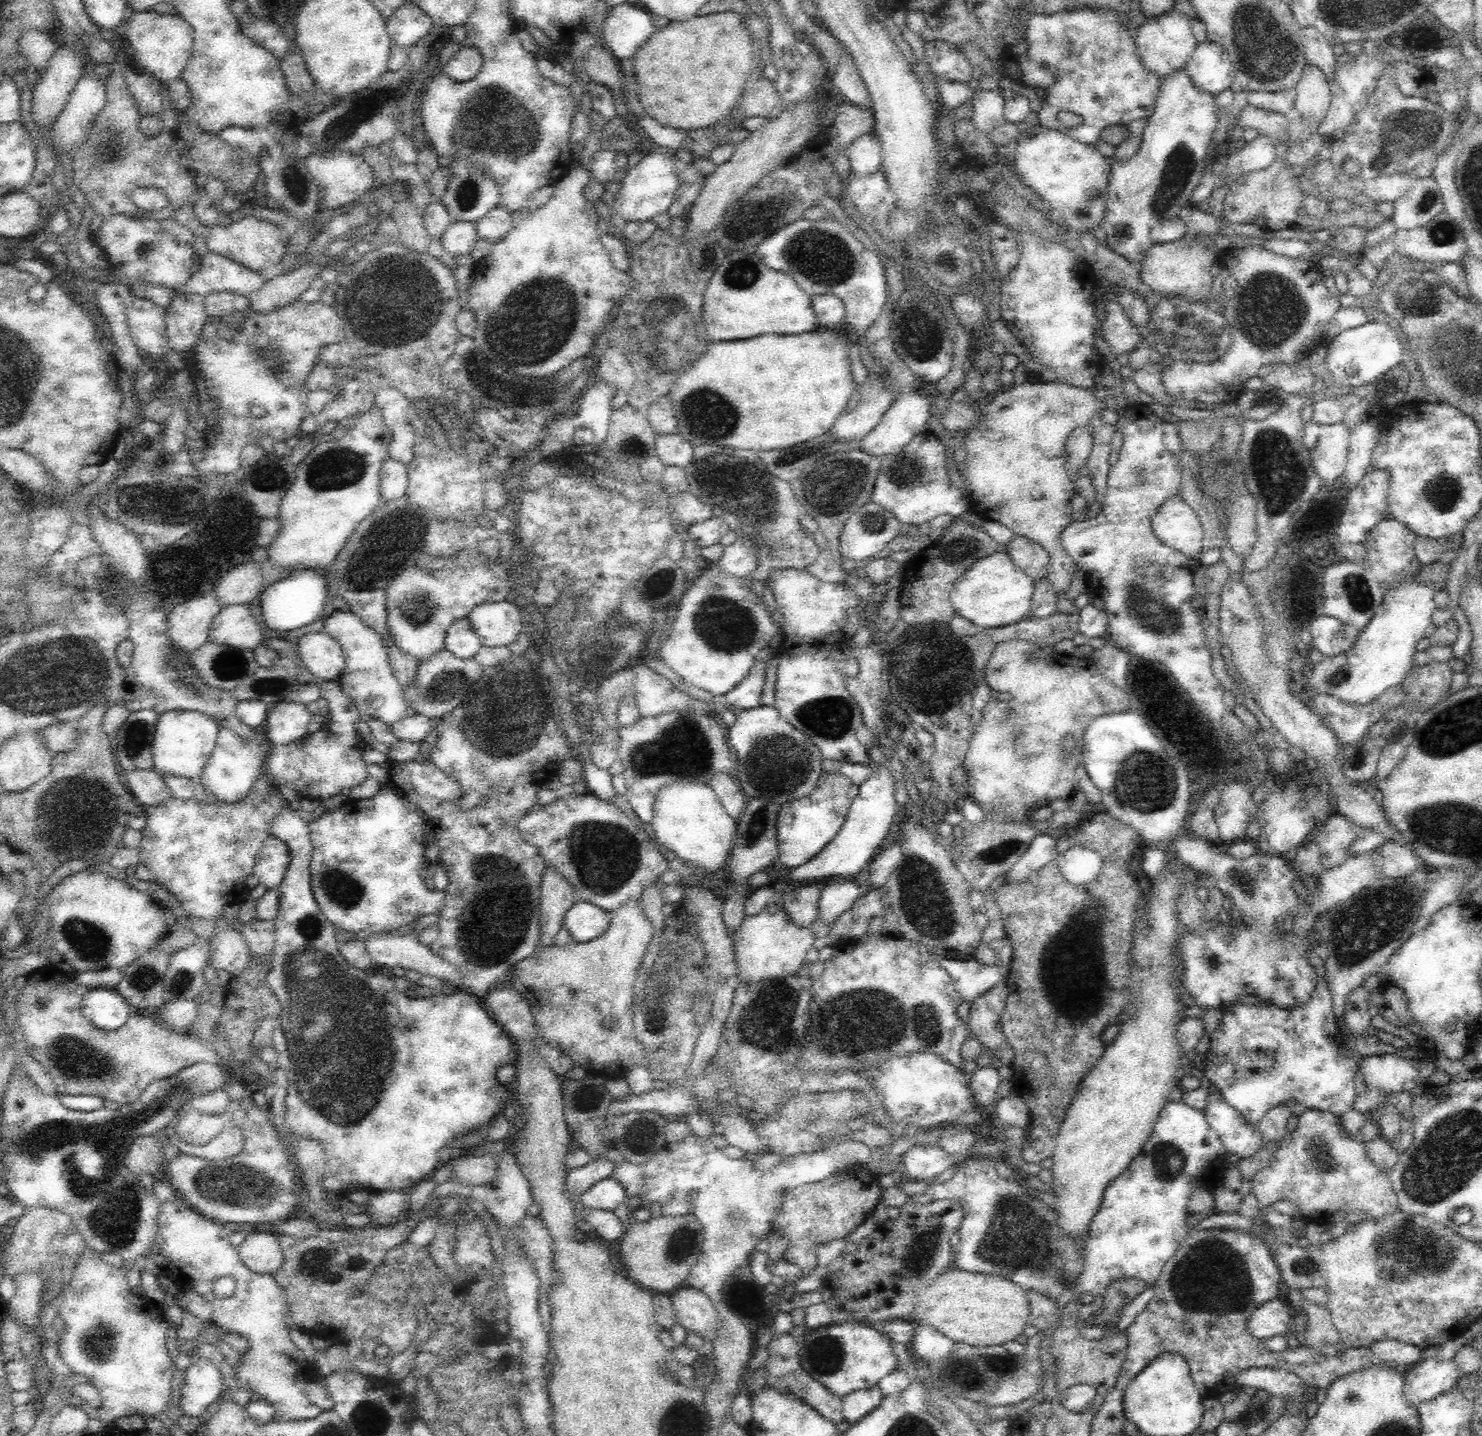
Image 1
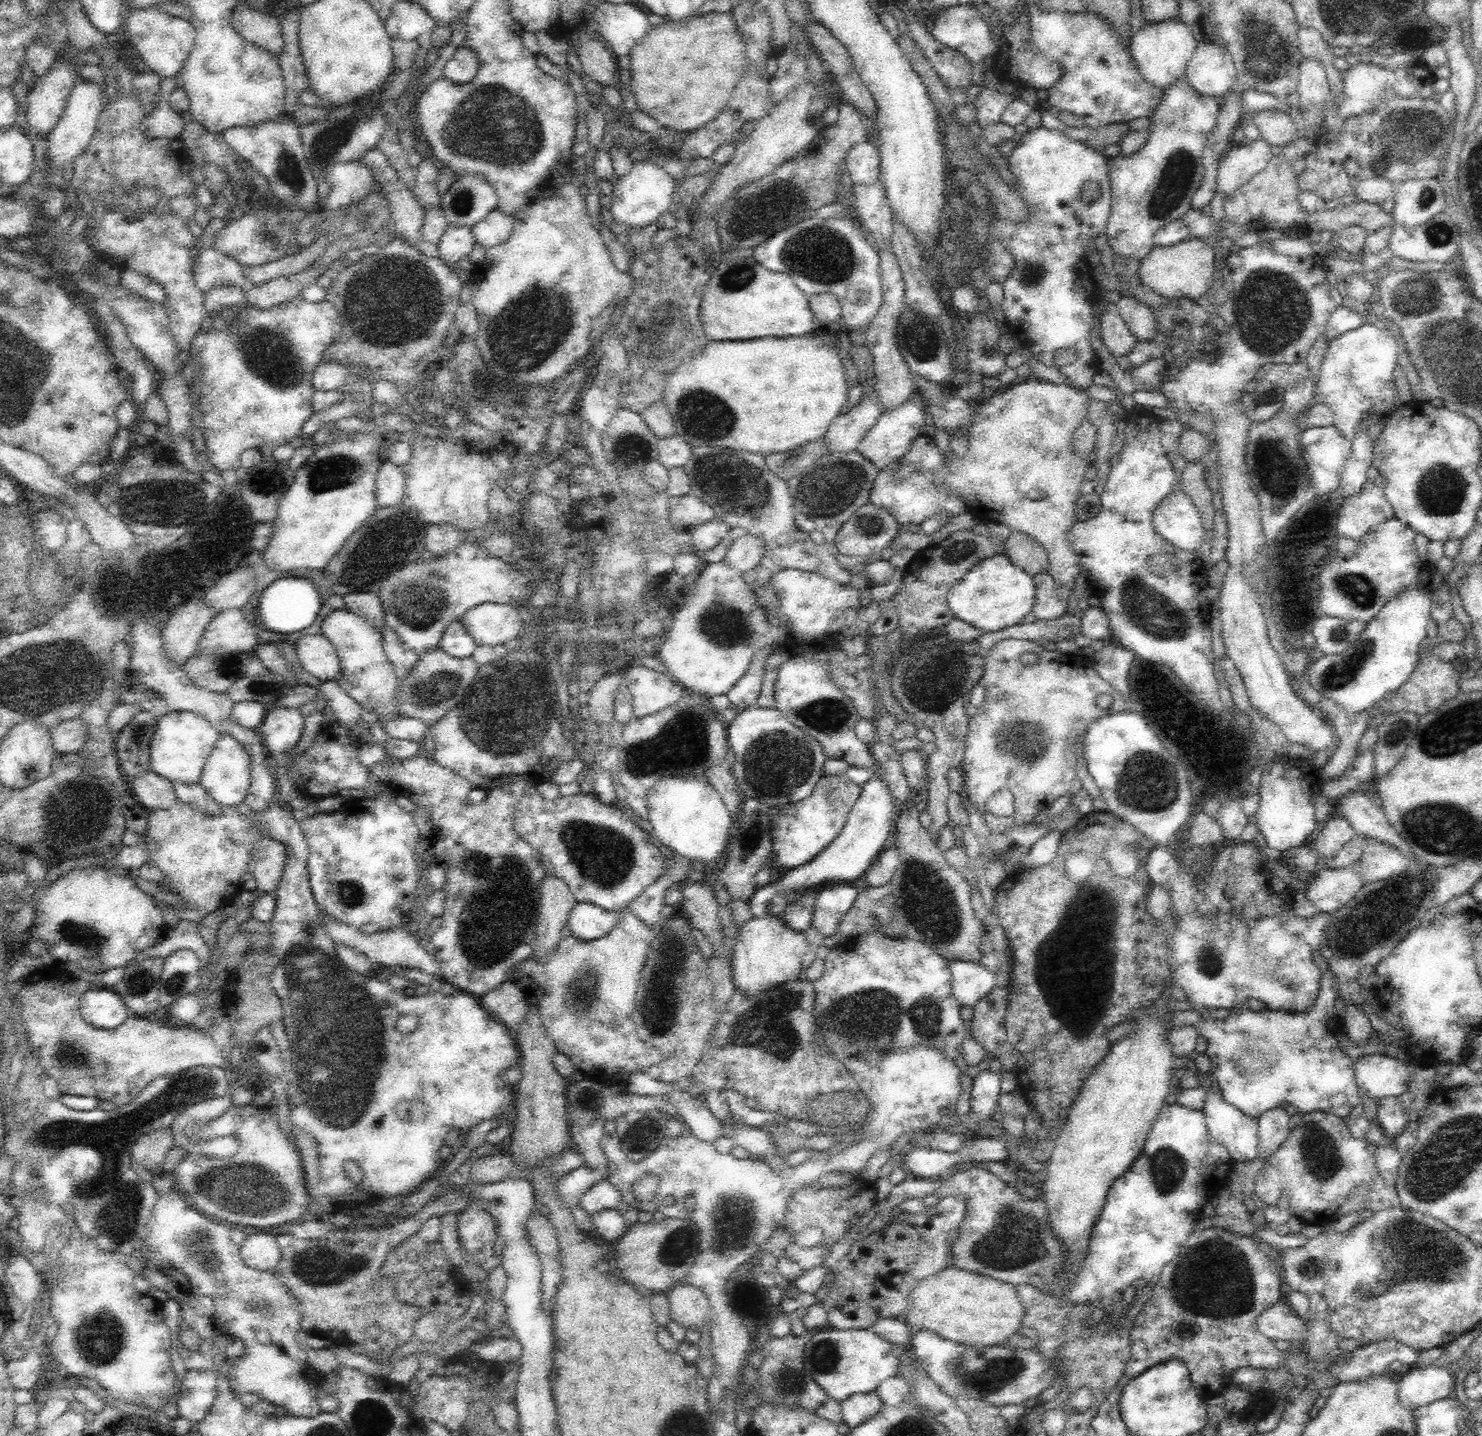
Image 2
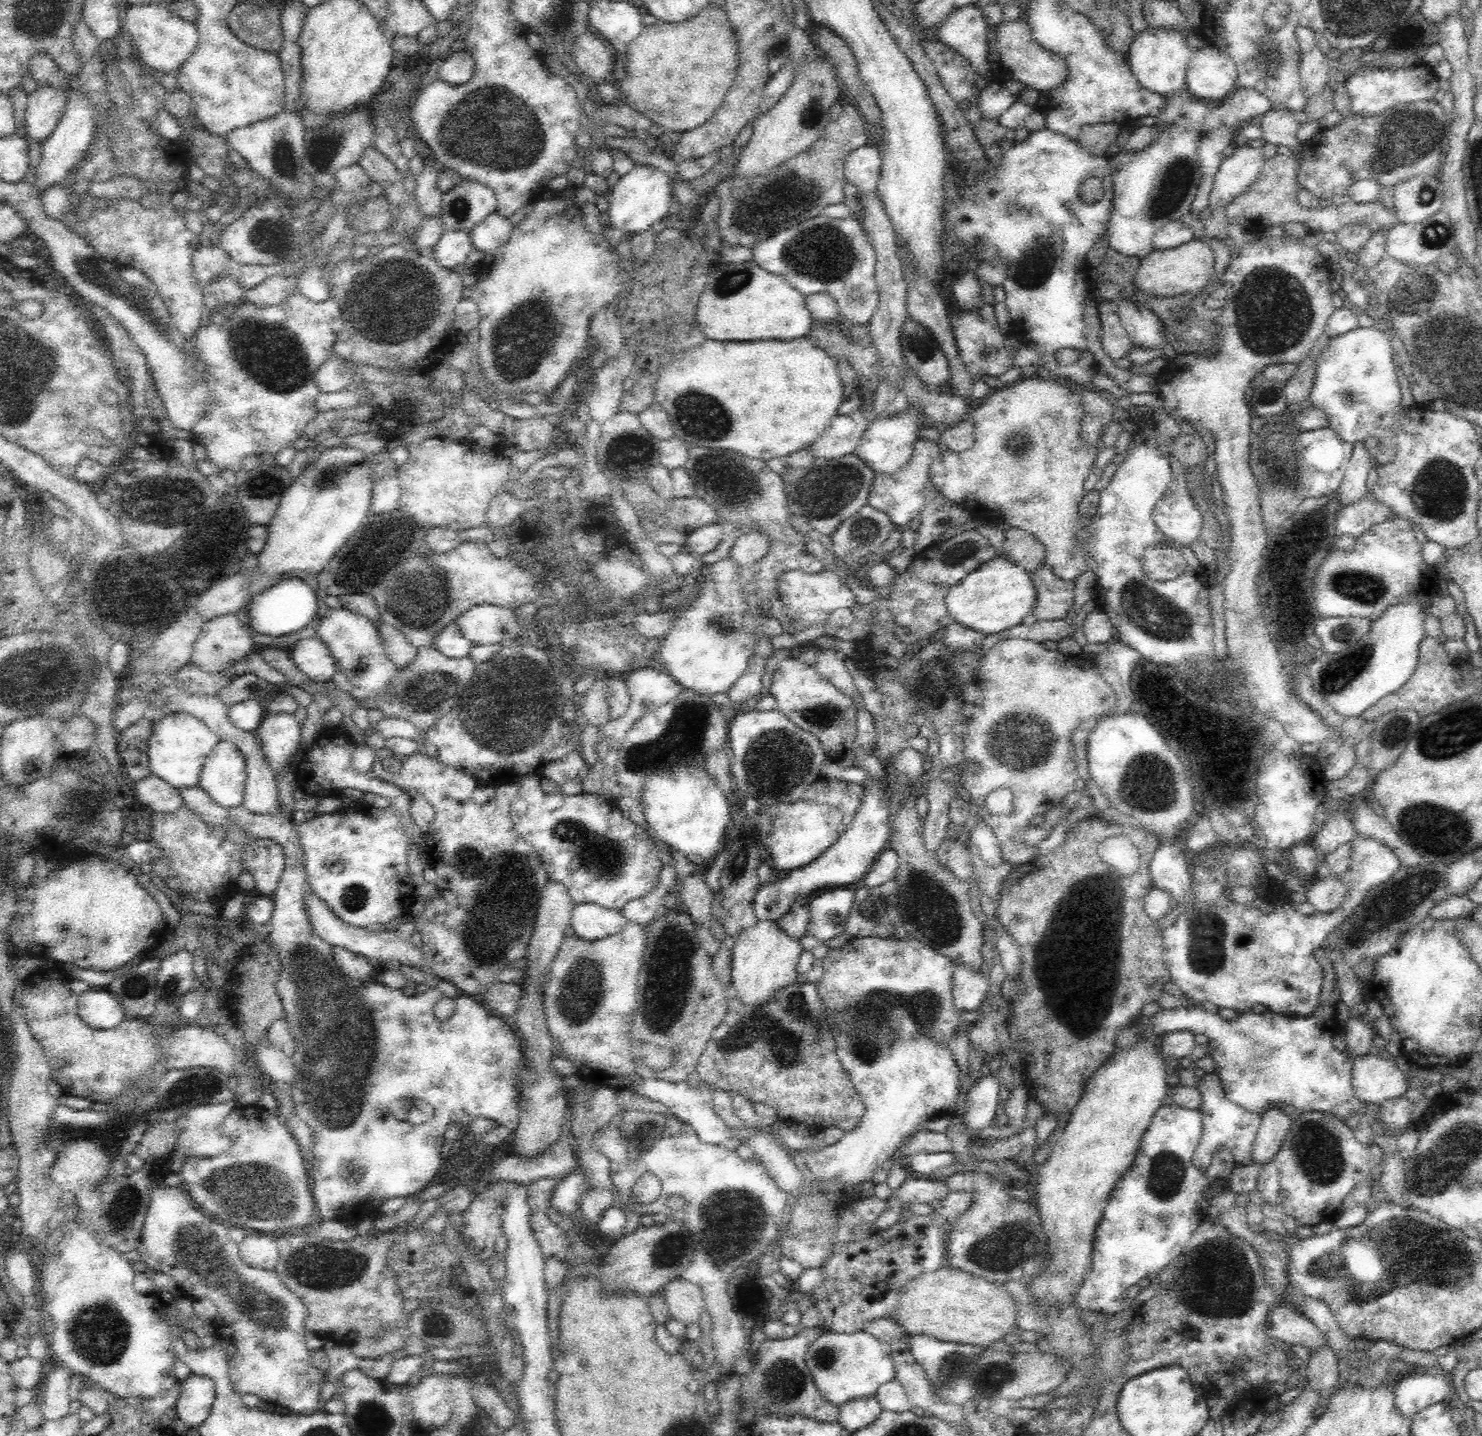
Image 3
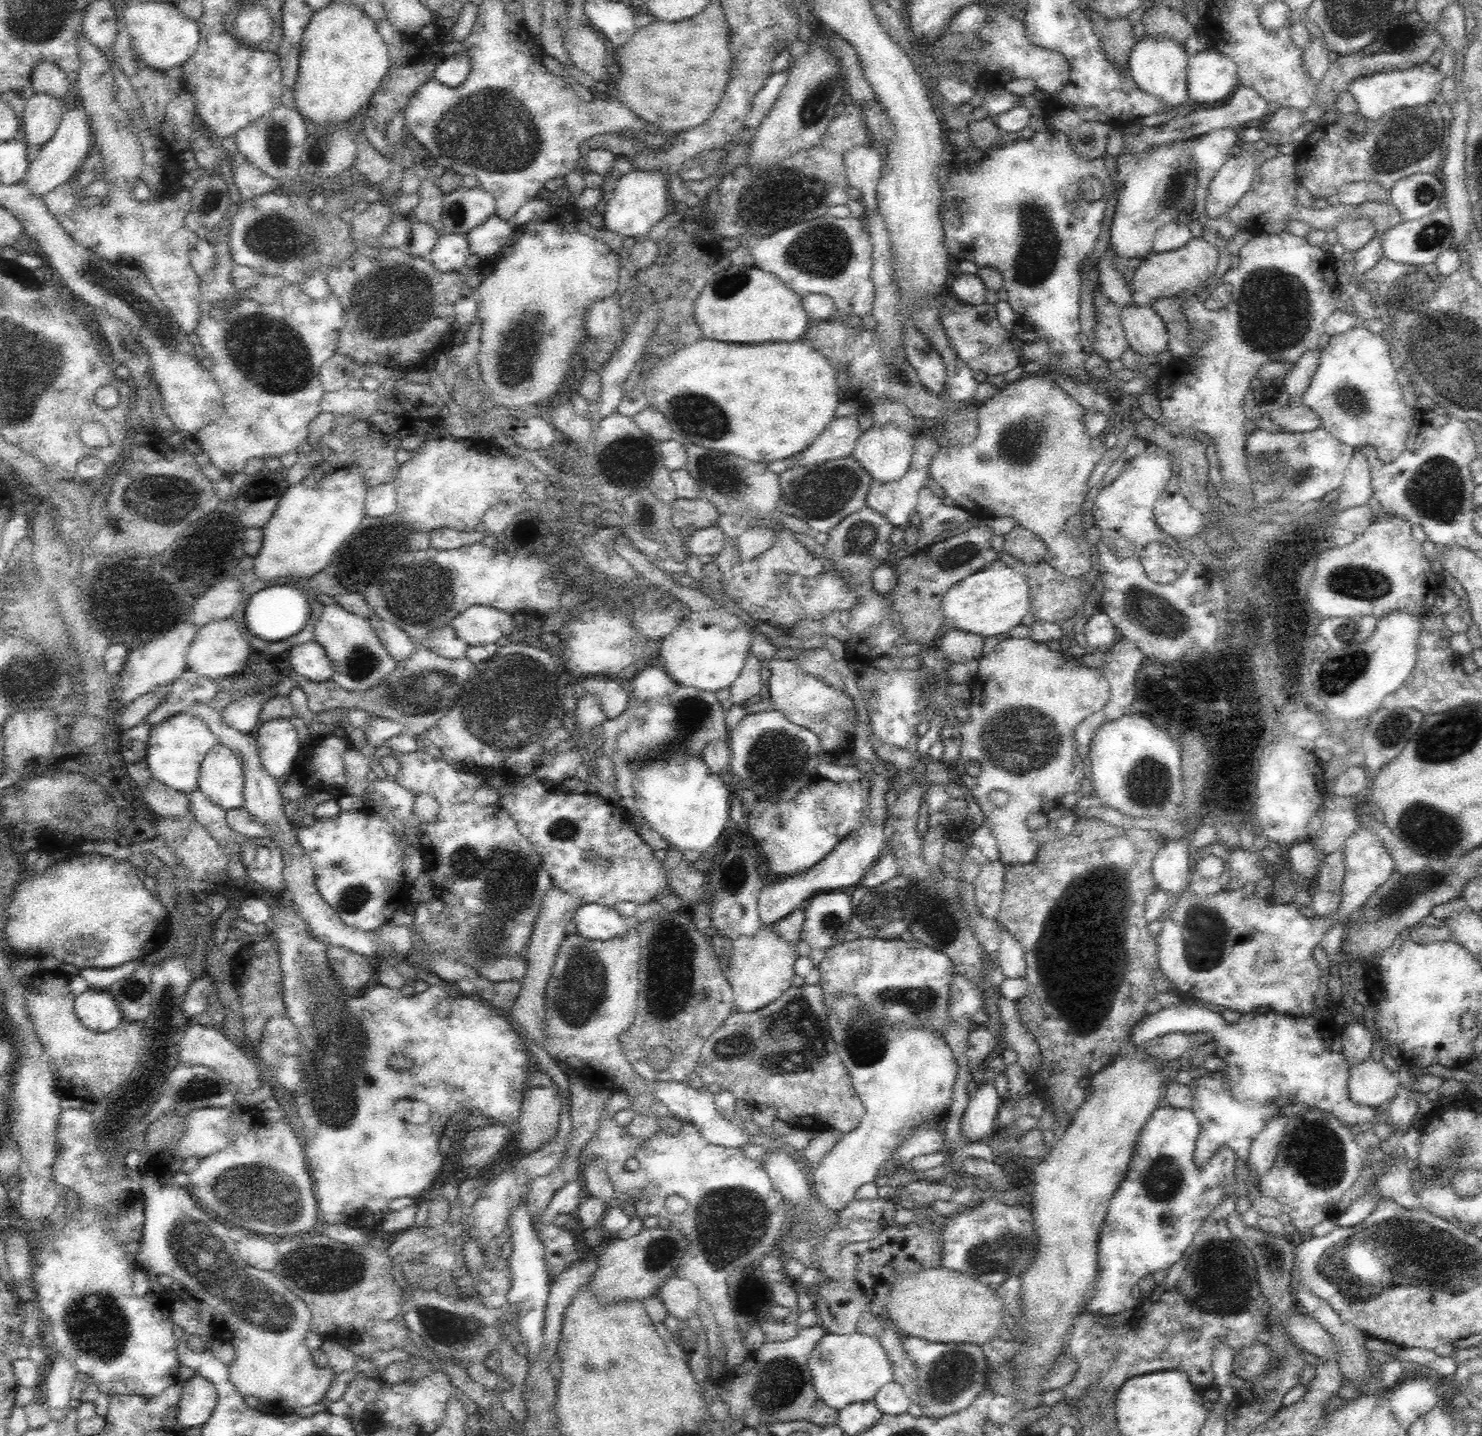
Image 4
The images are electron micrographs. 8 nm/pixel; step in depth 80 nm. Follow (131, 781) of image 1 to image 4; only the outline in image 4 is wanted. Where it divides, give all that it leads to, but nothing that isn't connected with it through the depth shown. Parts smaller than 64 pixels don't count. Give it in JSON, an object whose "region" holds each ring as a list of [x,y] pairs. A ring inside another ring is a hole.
{"region":[[[152,779],[142,788],[143,801],[163,818],[179,819],[191,813],[189,793],[183,793]]]}

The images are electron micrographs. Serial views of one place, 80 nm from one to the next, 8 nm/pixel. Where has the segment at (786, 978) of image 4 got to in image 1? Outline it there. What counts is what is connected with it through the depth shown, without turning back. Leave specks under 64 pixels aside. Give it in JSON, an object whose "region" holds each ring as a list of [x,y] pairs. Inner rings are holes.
{"region":[[[770,904],[761,913],[746,915],[742,926],[731,938],[738,965],[738,982],[754,984],[796,974],[800,965],[806,961],[808,951],[813,948],[816,936],[809,927],[799,926],[790,920],[782,906]]]}

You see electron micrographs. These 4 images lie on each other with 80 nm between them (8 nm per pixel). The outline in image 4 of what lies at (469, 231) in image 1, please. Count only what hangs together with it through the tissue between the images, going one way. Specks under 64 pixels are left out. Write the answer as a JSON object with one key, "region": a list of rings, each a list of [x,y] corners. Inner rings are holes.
{"region":[[[444,233],[439,236],[436,246],[428,255],[430,263],[440,272],[458,272],[466,265],[466,258],[471,252],[465,234]]]}

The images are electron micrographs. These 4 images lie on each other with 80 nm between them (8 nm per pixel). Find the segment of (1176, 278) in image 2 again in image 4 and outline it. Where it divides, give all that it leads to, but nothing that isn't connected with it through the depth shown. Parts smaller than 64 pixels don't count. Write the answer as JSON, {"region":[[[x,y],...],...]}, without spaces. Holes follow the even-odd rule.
{"region":[[[1192,237],[1188,244],[1168,252],[1150,253],[1129,276],[1133,304],[1150,305],[1159,298],[1178,296],[1182,290],[1205,285],[1213,279],[1220,256],[1218,247],[1208,243],[1203,237]]]}

